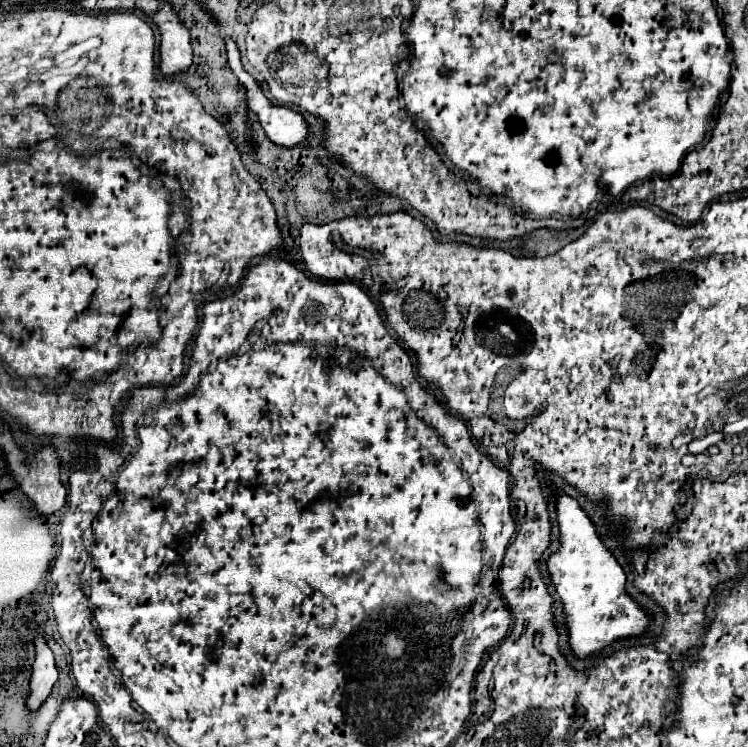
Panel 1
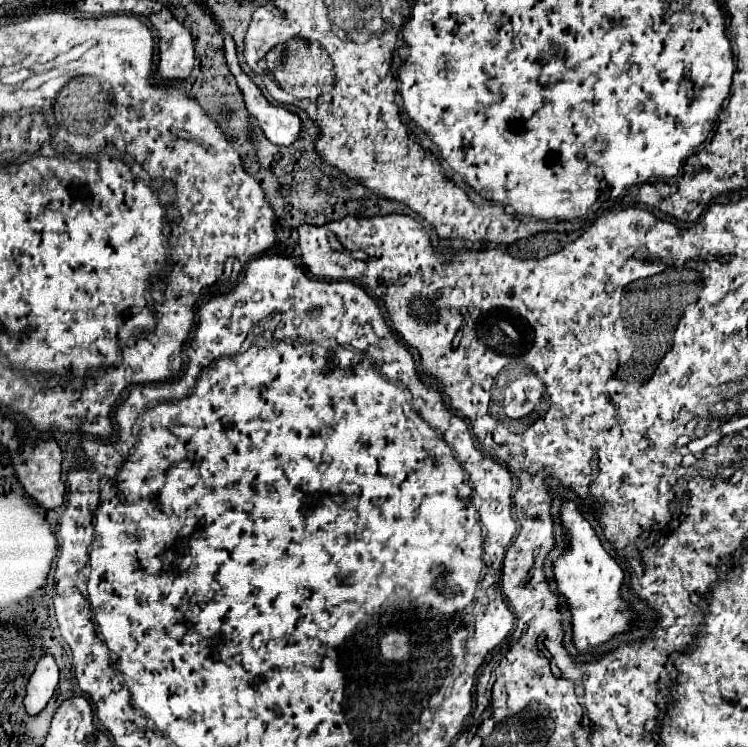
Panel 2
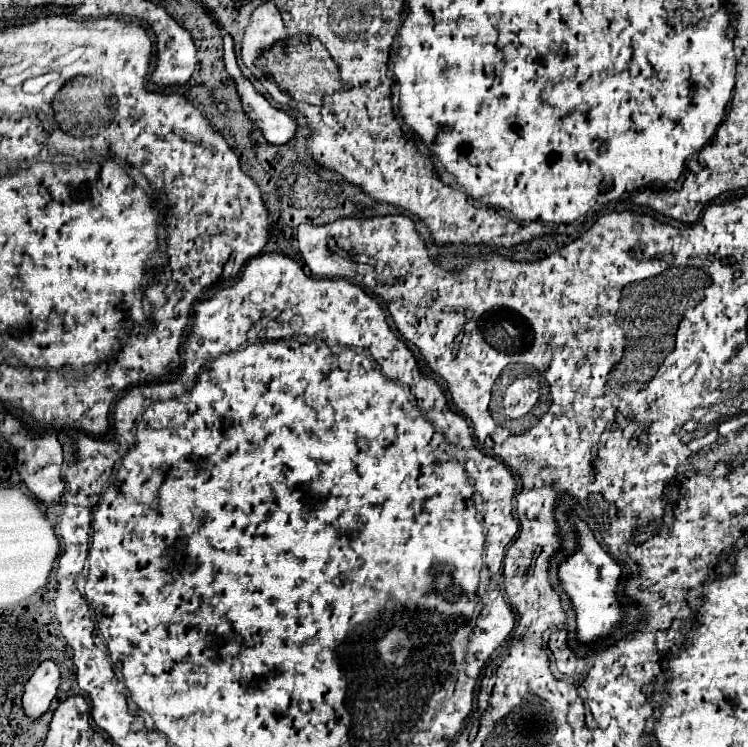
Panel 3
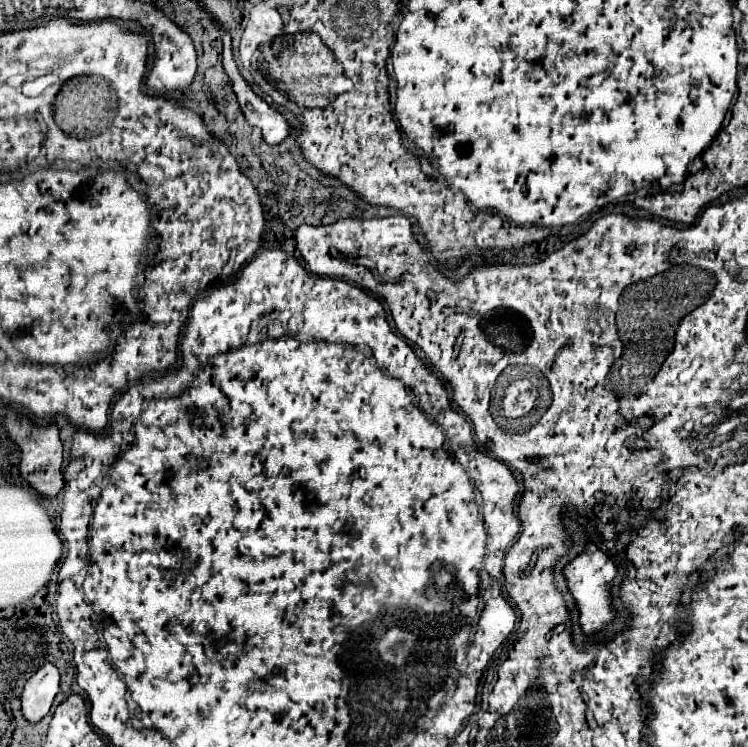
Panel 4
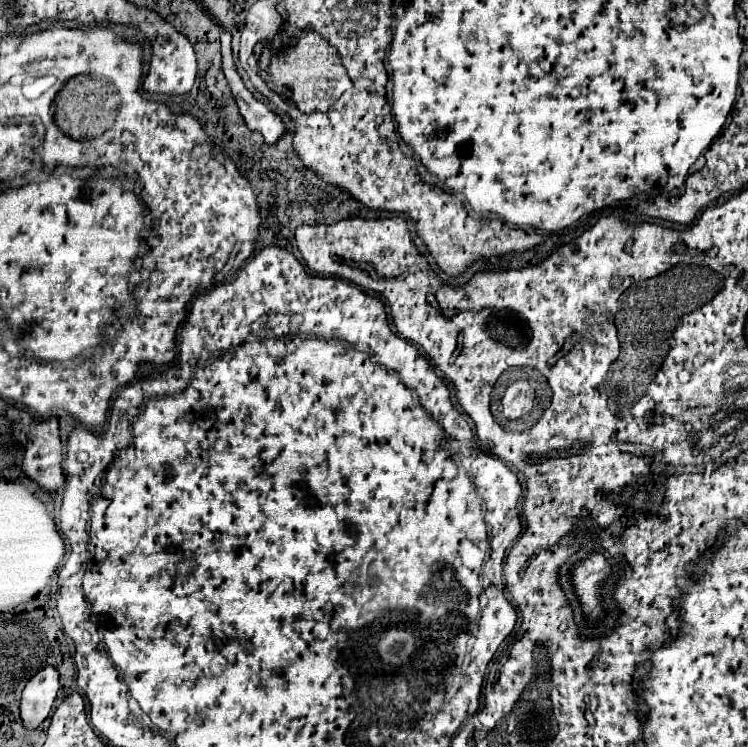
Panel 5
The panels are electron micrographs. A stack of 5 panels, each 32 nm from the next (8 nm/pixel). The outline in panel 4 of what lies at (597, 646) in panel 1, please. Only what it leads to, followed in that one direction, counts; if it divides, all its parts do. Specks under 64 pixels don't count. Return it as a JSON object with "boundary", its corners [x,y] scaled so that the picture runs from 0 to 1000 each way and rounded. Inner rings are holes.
{"boundary":[[[789,728],[781,742],[775,742],[767,752],[762,752],[754,760],[754,771],[759,776],[759,787],[773,809],[775,838],[778,838],[781,849],[794,849],[794,846],[805,843],[821,827],[821,817],[816,811],[816,793],[813,793],[816,776],[824,771],[824,758],[818,755],[818,750],[805,736],[799,736],[794,728]]]}

